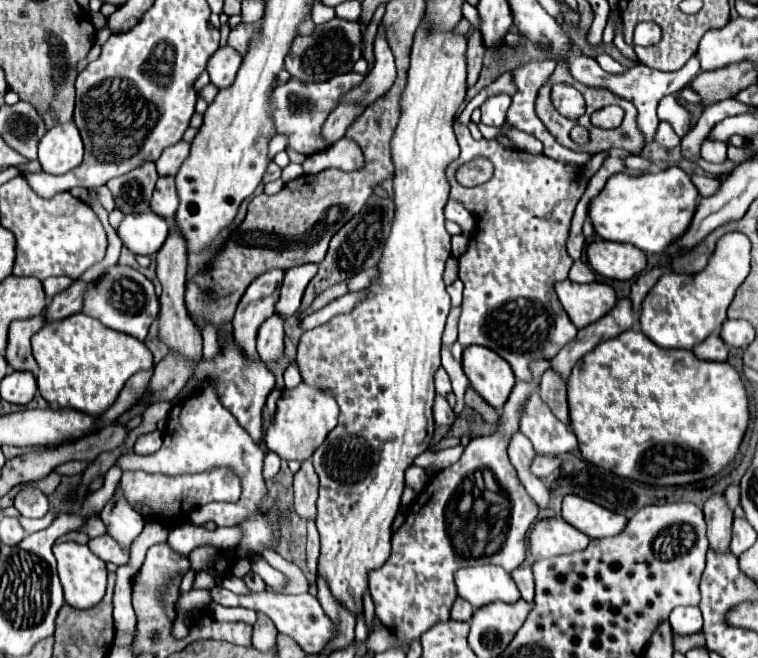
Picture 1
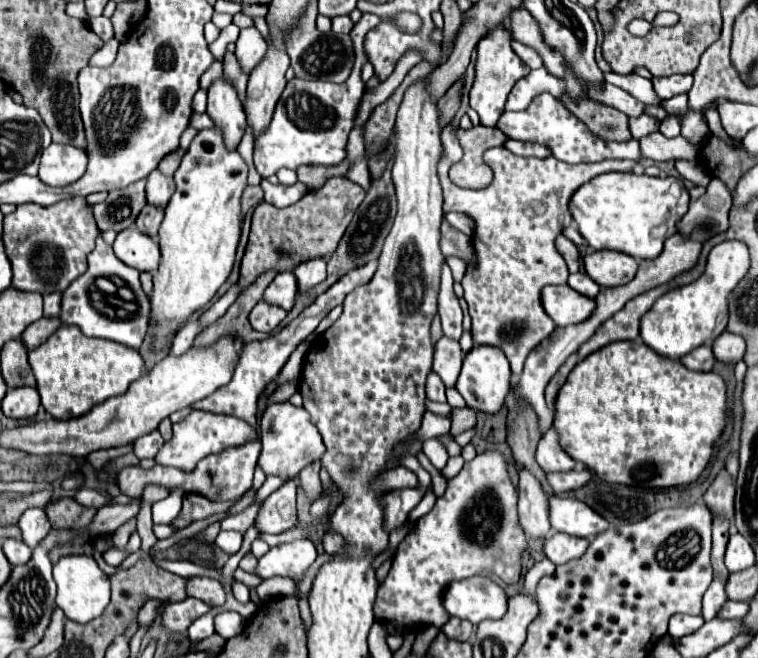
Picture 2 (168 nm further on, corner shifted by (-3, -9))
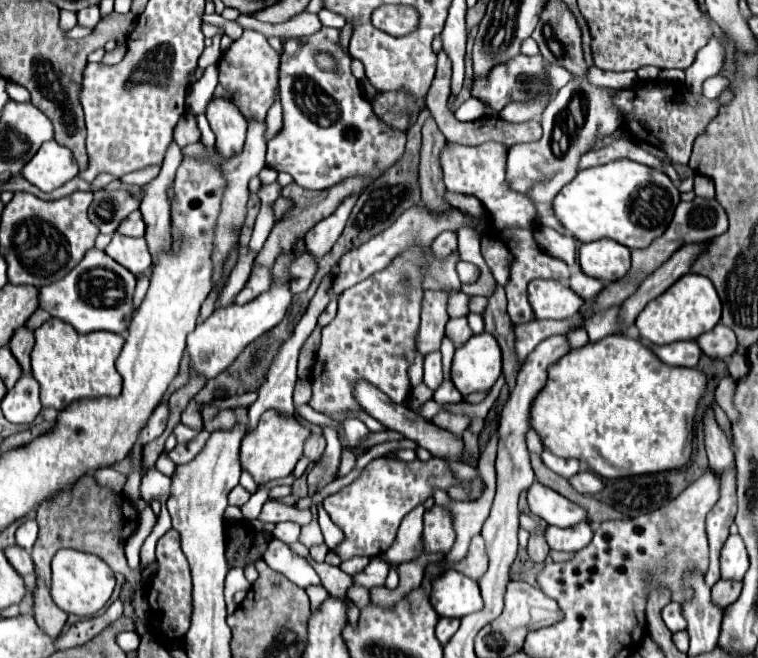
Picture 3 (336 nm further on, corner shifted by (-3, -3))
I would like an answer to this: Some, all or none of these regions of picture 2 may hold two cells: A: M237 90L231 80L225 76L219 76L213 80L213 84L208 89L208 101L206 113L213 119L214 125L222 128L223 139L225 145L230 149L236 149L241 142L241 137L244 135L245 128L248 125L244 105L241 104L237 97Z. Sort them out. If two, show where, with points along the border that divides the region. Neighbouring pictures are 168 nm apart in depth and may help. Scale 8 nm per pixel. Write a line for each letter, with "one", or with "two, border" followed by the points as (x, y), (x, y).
A: one

